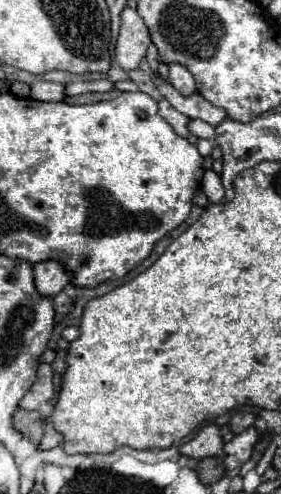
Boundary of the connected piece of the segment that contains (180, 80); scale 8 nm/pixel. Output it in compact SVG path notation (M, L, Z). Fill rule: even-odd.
M172 64L172 66L170 66L170 76L168 76L168 80L170 80L170 84L172 84L180 94L184 94L184 96L196 92L192 74L190 74L184 66L180 66L180 64Z

